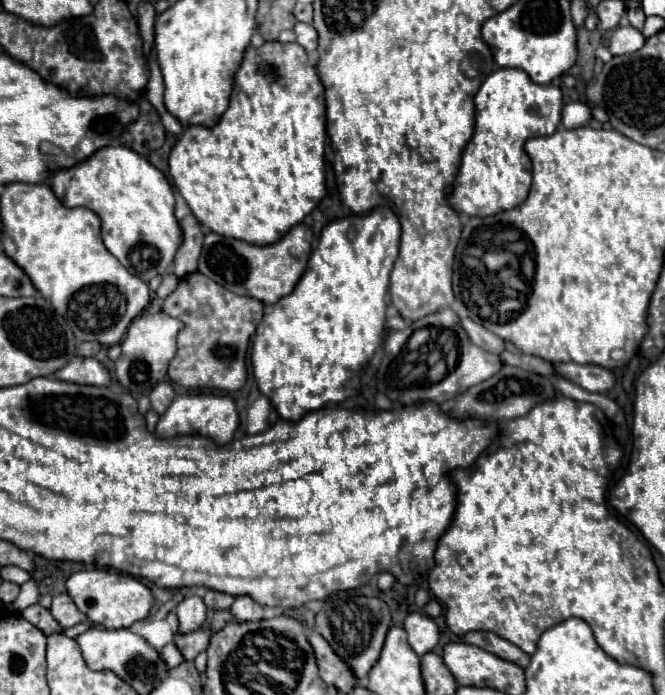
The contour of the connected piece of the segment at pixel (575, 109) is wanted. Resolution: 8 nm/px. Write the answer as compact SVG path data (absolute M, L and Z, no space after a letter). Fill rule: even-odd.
M567 102L561 110L561 122L565 128L579 128L591 120L591 108L583 102Z

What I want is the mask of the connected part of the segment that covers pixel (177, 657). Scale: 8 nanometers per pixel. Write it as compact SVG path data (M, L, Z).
M167 644L165 648L161 648L159 656L161 656L161 660L167 664L167 668L175 668L175 666L179 666L179 664L183 662L183 656L181 656L181 652L177 650L175 644Z

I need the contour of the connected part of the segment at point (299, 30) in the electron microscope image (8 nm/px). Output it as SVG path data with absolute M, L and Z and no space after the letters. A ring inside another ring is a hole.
M297 22L295 24L295 34L297 34L297 42L307 50L307 52L313 52L317 48L317 42L319 42L319 36L315 32L315 28L311 24L305 24L305 22Z

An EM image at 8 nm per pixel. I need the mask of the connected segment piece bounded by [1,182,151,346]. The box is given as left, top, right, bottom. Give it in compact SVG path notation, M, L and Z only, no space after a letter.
M7 184L5 192L1 194L1 220L3 220L3 252L27 272L31 282L35 284L35 290L53 304L55 312L65 318L65 324L73 332L73 336L83 340L93 340L105 346L119 344L123 334L127 332L131 320L139 316L151 296L149 286L139 280L137 276L131 276L115 256L107 252L101 240L101 220L99 216L89 208L67 208L63 206L49 184Z

